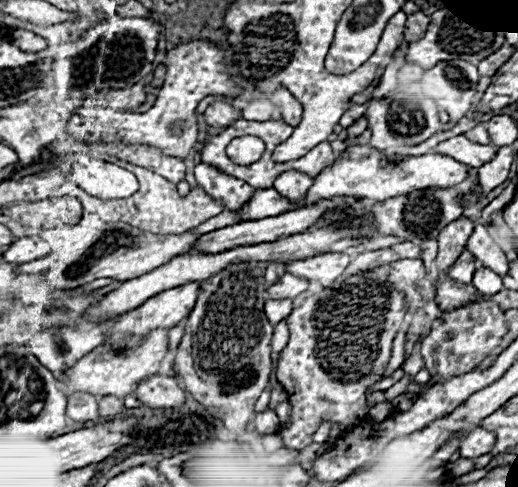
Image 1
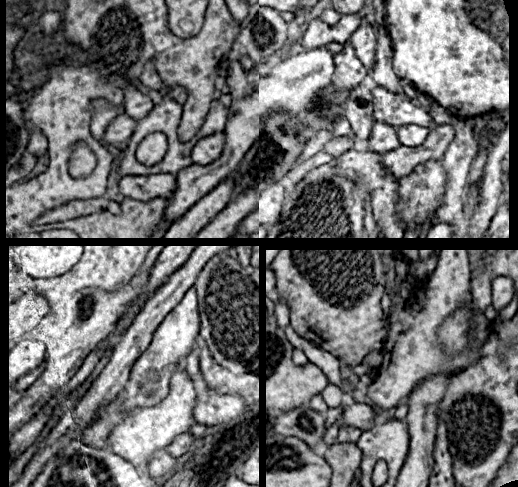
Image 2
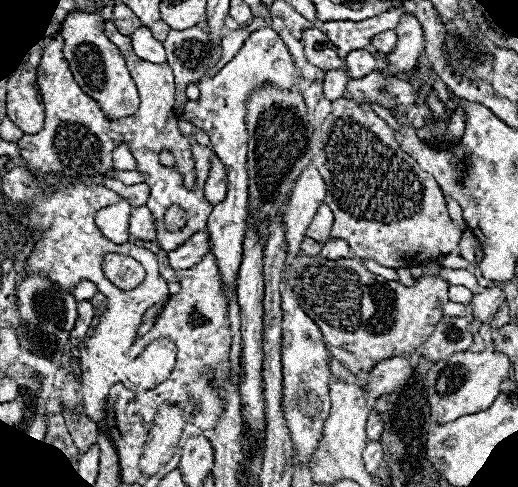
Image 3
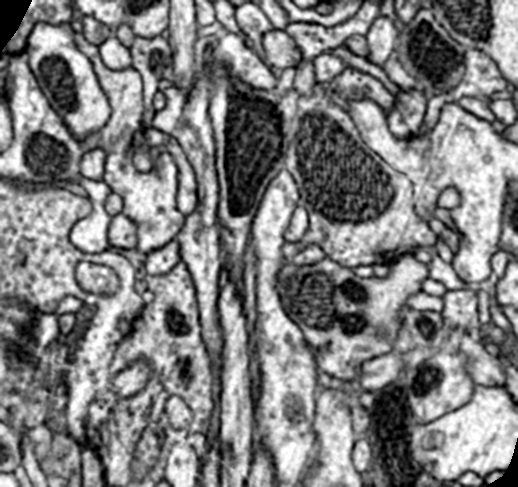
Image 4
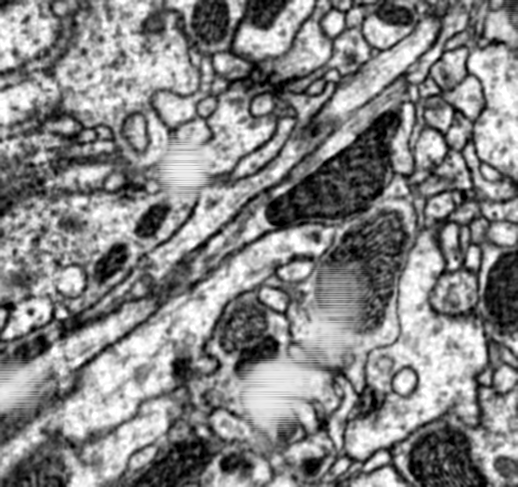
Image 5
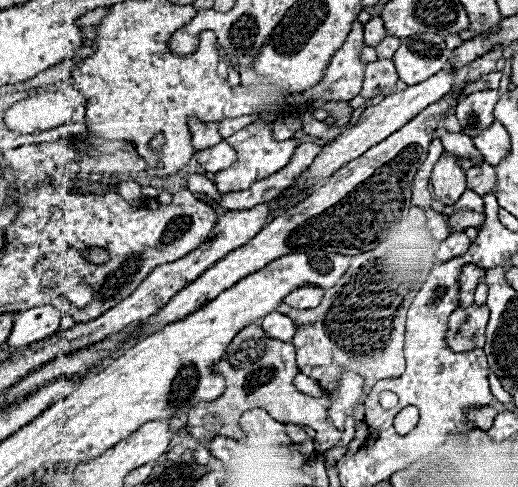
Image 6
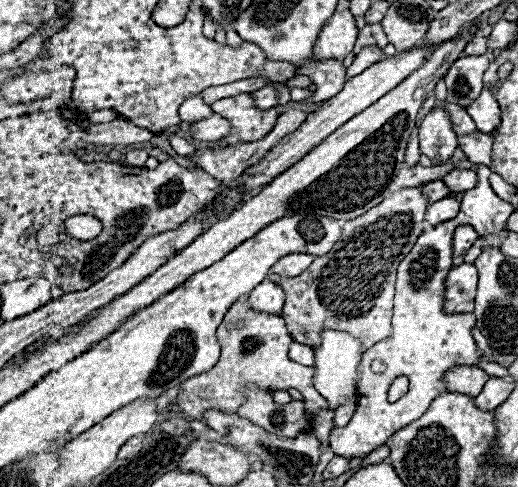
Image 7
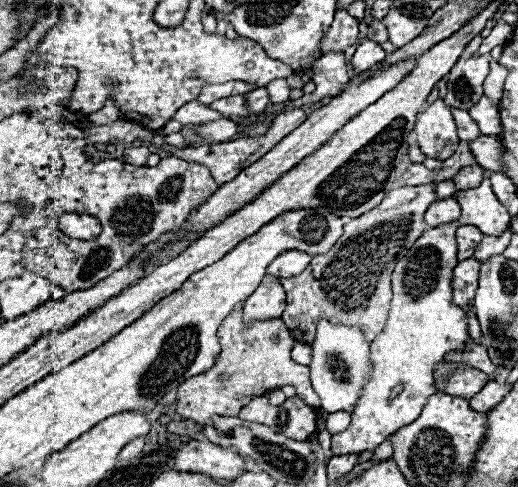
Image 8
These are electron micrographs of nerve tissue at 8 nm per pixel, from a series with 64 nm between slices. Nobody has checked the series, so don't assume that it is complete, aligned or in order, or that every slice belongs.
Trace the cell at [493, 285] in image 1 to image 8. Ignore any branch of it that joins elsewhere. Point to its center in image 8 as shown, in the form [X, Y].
[504, 305]

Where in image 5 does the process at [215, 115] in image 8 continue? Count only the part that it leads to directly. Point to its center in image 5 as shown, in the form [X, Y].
[173, 111]

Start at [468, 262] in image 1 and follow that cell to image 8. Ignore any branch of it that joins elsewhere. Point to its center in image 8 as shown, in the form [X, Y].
[444, 211]

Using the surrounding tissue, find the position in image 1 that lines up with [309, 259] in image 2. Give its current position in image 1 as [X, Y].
[326, 315]

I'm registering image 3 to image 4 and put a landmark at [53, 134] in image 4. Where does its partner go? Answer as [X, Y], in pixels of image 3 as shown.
[82, 120]

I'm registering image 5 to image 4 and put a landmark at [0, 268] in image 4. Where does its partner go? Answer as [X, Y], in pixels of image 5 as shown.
[89, 51]

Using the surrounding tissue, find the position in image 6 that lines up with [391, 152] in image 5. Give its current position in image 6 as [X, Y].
[410, 188]

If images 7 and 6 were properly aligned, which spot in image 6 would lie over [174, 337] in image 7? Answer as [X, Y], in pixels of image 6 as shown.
[183, 367]

